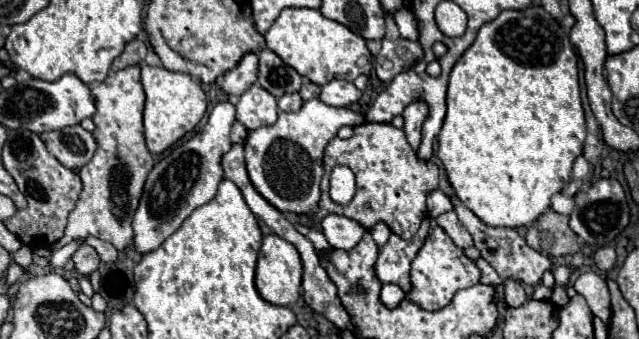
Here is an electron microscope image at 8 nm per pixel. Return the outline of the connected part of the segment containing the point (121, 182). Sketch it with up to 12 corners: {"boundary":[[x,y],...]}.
{"boundary":[[130,66],[90,88],[98,148],[66,236],[116,250],[154,158]]}

